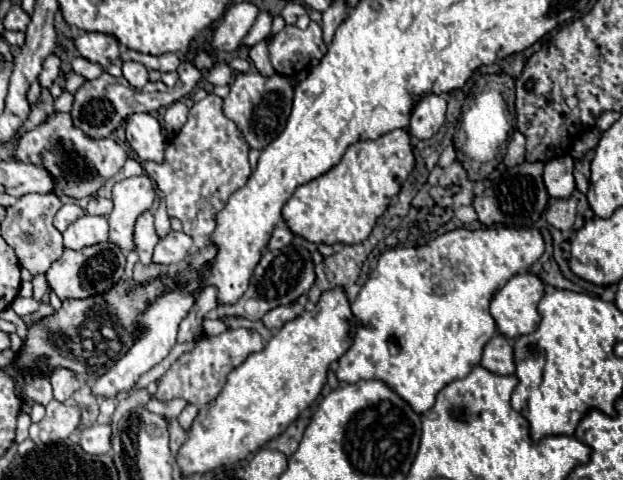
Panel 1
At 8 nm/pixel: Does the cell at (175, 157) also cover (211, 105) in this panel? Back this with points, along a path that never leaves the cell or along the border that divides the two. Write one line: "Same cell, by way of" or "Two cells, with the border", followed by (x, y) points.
Same cell, by way of (194, 150)

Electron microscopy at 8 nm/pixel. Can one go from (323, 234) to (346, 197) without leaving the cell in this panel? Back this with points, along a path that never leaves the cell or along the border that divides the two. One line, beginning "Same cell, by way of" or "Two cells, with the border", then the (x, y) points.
Same cell, by way of (335, 213)

